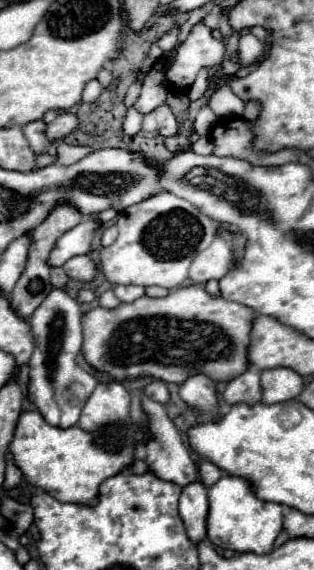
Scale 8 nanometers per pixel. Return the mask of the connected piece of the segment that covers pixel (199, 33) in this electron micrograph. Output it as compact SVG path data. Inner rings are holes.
M197 23L167 67L167 79L175 89L189 89L201 67L217 67L225 57L223 41L211 37L209 27Z

